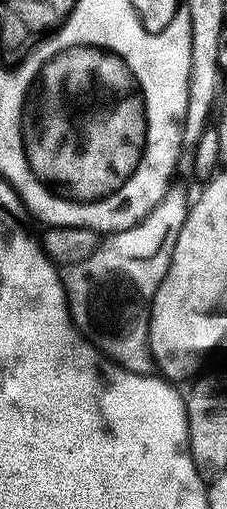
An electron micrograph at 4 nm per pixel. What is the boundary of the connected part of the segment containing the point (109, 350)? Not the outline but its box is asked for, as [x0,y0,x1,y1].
[63,188,190,373]

